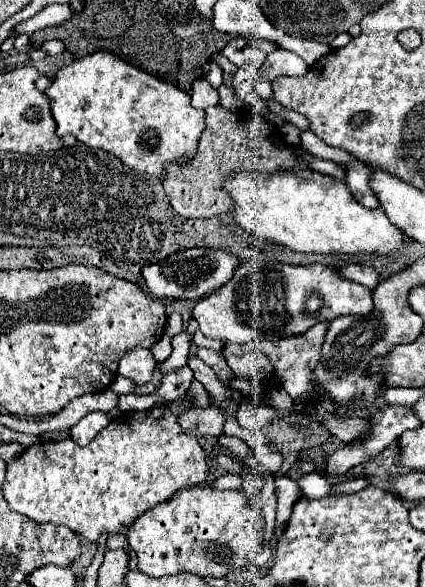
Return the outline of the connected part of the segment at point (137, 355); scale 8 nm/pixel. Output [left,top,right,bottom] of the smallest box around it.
[119,347,157,385]

